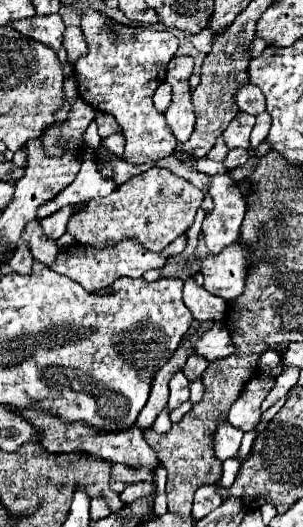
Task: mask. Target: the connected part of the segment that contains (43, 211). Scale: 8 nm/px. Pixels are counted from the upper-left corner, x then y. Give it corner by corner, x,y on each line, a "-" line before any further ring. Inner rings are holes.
88,150
82,156
80,172
76,174
70,188
66,188
62,194
58,194
58,198
52,198
50,202
42,204
38,208
38,218
46,218
46,216
58,212
64,206
74,206
74,204
80,204
80,202
88,202
92,198
104,198
104,196
112,194
114,188
116,188
116,182
110,180
110,178
104,178
100,174
94,156

